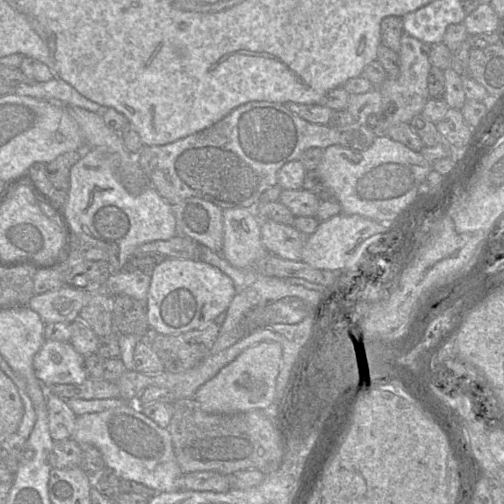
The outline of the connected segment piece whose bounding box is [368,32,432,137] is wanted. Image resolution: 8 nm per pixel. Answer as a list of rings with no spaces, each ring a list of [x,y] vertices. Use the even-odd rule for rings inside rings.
[[[403,32],[400,39],[400,50],[398,52],[400,60],[399,75],[396,78],[386,78],[383,83],[380,84],[378,87],[373,87],[378,88],[382,96],[382,113],[371,115],[368,118],[368,127],[370,127],[372,131],[376,134],[376,137],[386,136],[387,130],[394,125],[397,125],[399,123],[409,123],[409,121],[414,116],[421,113],[426,102],[430,98],[427,88],[427,79],[432,65],[429,62],[427,54],[424,52],[423,44],[424,43],[422,43],[421,41]]]

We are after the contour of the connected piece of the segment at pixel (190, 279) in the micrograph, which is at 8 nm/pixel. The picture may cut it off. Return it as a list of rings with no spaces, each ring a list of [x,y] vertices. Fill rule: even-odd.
[[[165,258],[151,274],[146,300],[152,334],[180,335],[203,328],[226,312],[236,291],[233,280],[202,260]]]

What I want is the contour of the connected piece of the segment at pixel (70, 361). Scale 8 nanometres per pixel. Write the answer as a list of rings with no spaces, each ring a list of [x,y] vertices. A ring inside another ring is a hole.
[[[45,340],[33,359],[36,378],[50,387],[59,384],[82,384],[86,379],[84,356],[70,342]]]

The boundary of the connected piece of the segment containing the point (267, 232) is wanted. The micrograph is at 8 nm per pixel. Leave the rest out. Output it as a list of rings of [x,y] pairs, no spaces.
[[[260,222],[262,243],[268,252],[287,260],[300,261],[307,237],[293,225]]]

